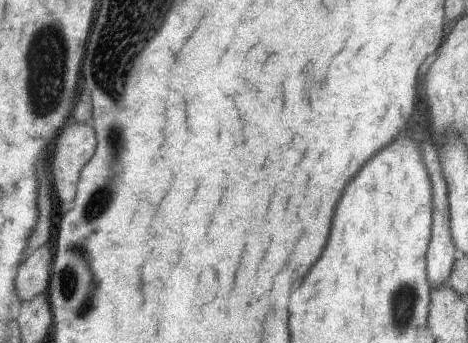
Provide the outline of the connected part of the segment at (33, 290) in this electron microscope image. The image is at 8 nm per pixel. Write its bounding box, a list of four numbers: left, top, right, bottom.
[16,244,52,301]

